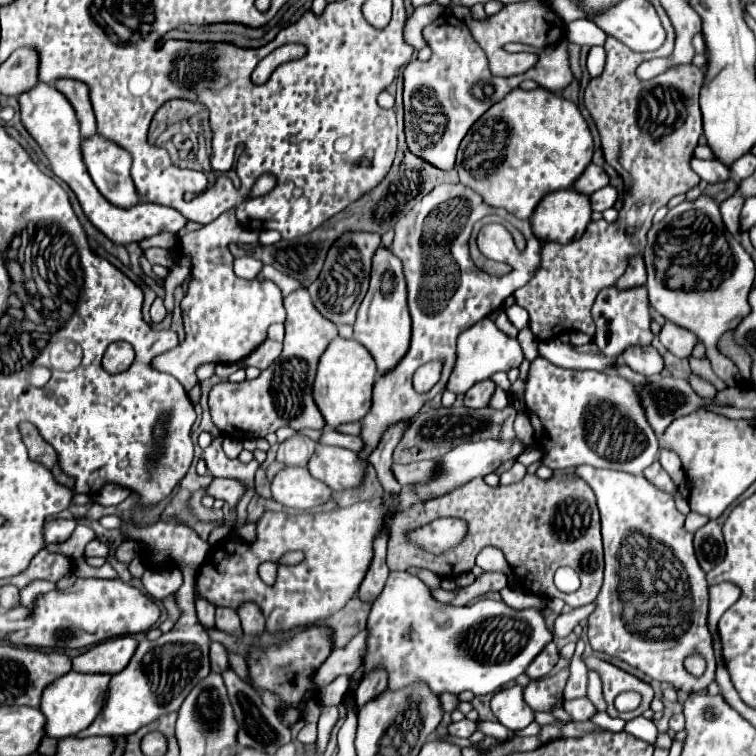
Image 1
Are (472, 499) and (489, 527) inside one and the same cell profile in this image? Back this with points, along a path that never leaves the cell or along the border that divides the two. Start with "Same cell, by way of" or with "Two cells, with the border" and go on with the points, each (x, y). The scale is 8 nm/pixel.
Same cell, by way of (476, 516)

